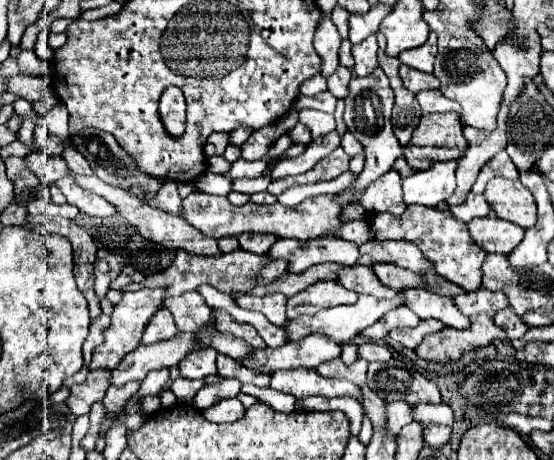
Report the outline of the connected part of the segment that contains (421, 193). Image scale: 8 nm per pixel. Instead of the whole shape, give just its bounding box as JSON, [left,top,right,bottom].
[403,160,455,206]

